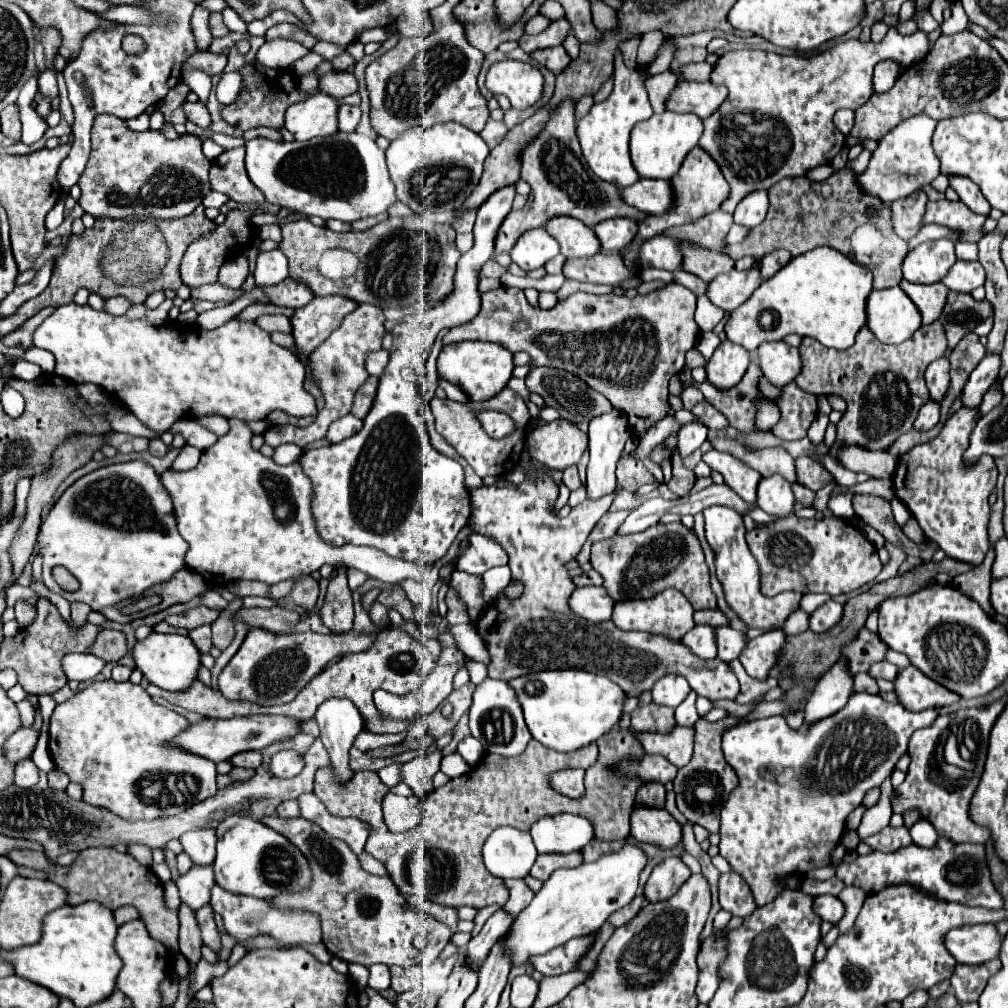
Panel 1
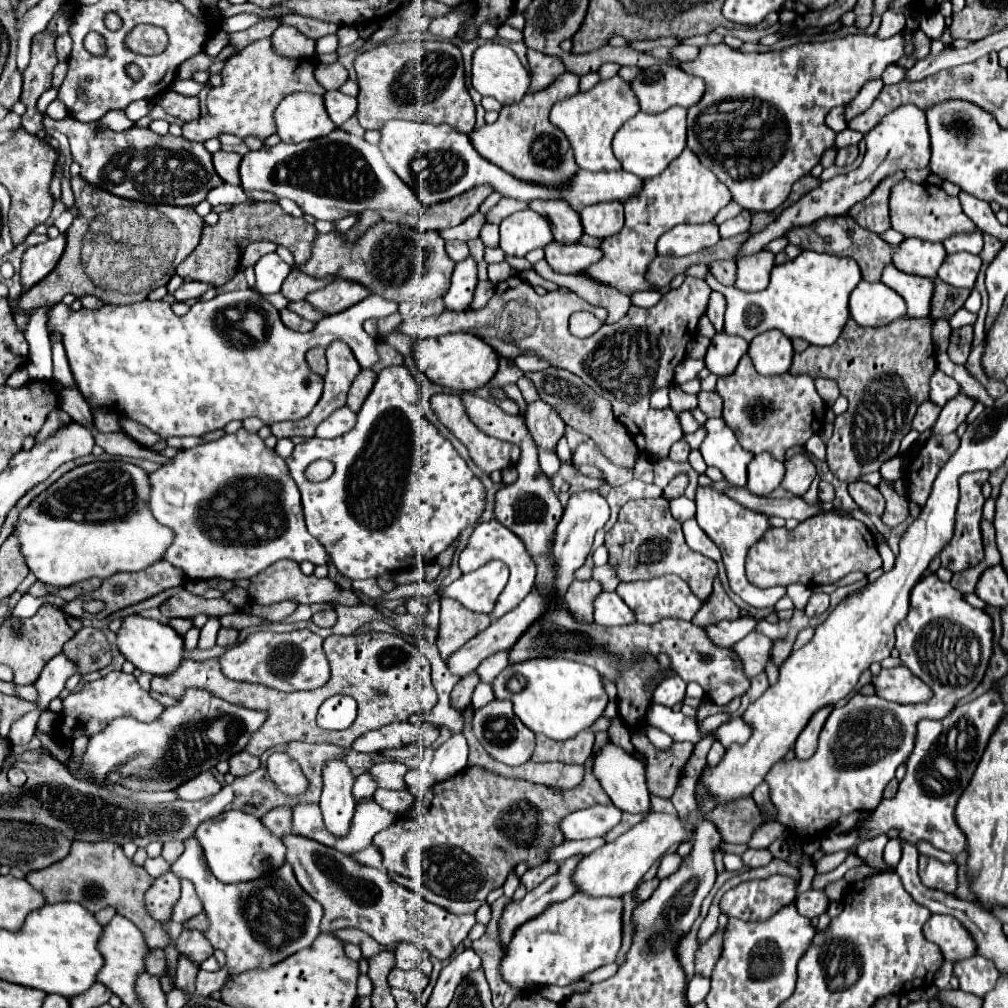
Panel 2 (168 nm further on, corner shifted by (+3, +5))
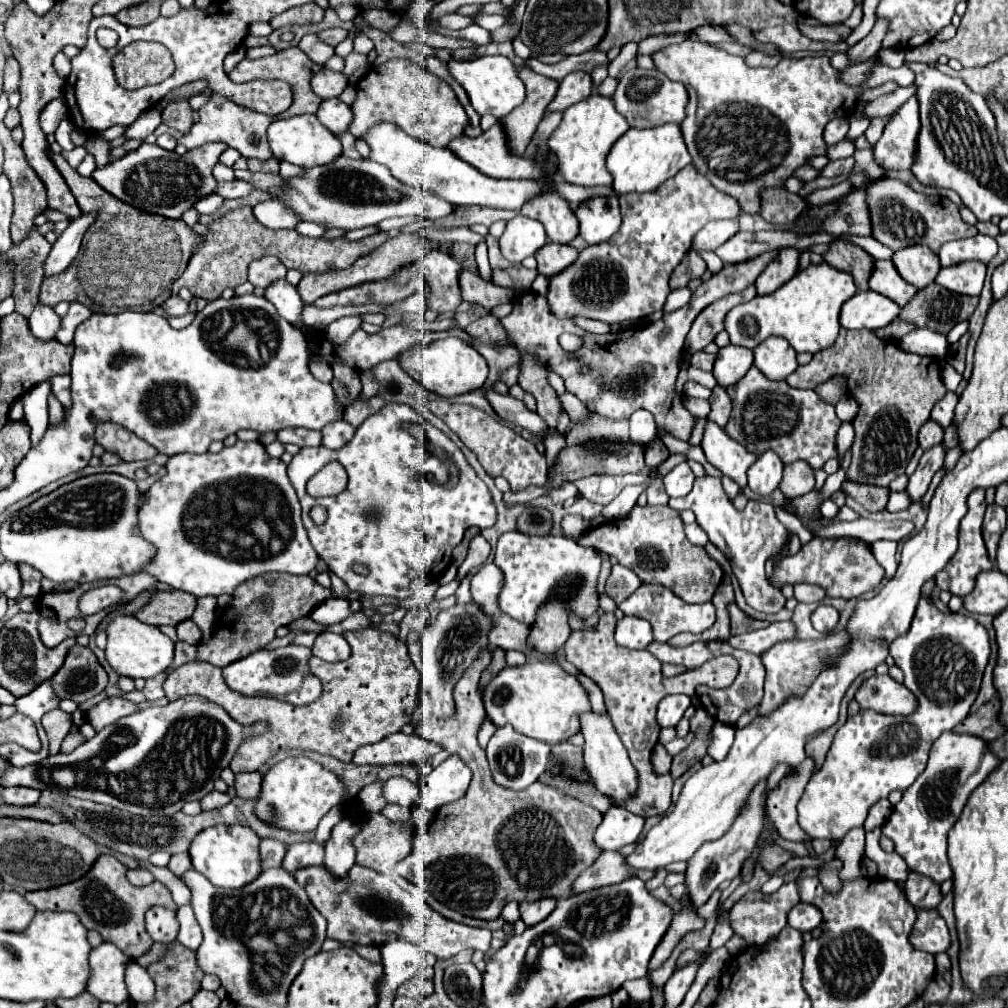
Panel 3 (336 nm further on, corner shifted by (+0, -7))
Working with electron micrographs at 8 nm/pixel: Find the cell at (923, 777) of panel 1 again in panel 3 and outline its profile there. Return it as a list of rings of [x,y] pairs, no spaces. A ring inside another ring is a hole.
[[[947,731],[933,743],[927,769],[903,791],[901,801],[893,807],[893,813],[883,825],[883,833],[895,843],[895,853],[905,859],[909,871],[927,875],[939,885],[951,879],[953,871],[947,859],[947,833],[959,819],[973,789],[977,789],[999,767],[999,763],[1001,761],[991,755],[987,743],[973,735]]]

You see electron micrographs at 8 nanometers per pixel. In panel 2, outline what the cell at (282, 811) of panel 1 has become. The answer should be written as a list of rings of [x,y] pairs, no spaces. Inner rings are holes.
[[[274,807],[268,815],[262,817],[262,823],[278,837],[284,837],[292,831],[292,809],[290,807]]]

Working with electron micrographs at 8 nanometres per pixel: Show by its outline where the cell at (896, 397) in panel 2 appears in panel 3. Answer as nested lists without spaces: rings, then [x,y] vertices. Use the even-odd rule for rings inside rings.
[[[841,329],[833,347],[815,353],[811,363],[799,365],[787,377],[787,383],[797,389],[815,389],[835,375],[847,377],[849,391],[859,403],[859,413],[853,421],[853,461],[847,479],[885,487],[905,473],[905,467],[917,449],[919,429],[929,421],[933,405],[947,393],[947,387],[941,381],[939,363],[933,357],[905,353],[895,341],[879,339],[867,329]]]

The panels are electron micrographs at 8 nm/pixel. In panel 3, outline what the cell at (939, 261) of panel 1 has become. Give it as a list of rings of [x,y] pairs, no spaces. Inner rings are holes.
[[[911,245],[907,249],[899,249],[893,253],[891,261],[897,267],[899,275],[917,289],[931,285],[941,269],[937,255],[923,245]]]

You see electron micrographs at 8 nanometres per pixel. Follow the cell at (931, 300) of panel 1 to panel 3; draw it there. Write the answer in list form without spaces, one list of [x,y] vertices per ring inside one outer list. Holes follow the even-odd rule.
[[[875,261],[875,273],[871,273],[869,289],[893,299],[899,307],[907,305],[911,295],[917,293],[913,285],[901,279],[895,265],[891,261]]]

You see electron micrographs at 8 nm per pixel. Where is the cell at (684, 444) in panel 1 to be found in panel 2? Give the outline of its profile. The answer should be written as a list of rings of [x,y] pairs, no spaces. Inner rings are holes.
[[[680,439],[680,441],[676,441],[676,443],[672,445],[672,449],[670,449],[670,459],[672,459],[672,461],[686,461],[686,459],[688,459],[688,453],[690,453],[690,445],[688,445],[684,439]]]

